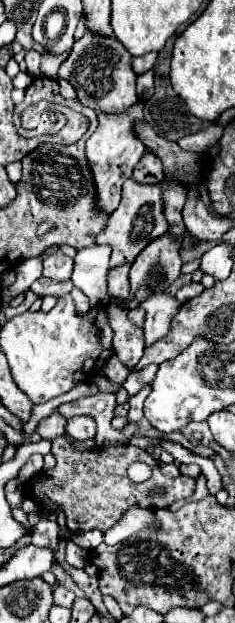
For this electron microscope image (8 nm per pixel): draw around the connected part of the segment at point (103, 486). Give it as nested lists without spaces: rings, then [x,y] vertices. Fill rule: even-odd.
[[[54,439],[54,457],[58,461],[56,467],[52,471],[44,471],[34,479],[30,479],[24,485],[24,495],[34,499],[36,503],[40,503],[44,495],[50,497],[54,511],[58,507],[64,509],[66,525],[70,531],[100,529],[104,533],[112,525],[116,525],[126,507],[134,503],[166,509],[170,503],[190,497],[194,489],[194,479],[186,475],[180,475],[178,483],[140,483],[140,485],[128,483],[126,469],[132,461],[144,461],[156,469],[156,461],[144,449],[130,443],[120,447],[94,447],[90,451],[78,451],[66,439]],[[158,489],[164,491],[162,497],[154,495],[154,491]]]

